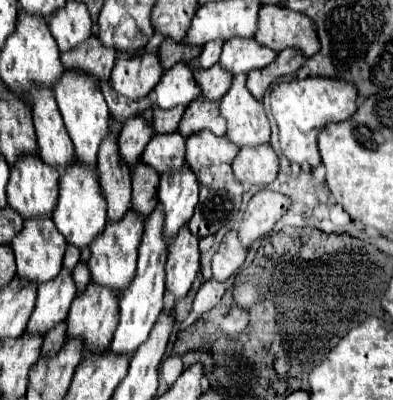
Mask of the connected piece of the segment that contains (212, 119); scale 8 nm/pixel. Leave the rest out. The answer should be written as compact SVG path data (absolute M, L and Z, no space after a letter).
M196 98L184 112L184 118L180 122L180 128L184 136L190 136L202 128L210 128L216 136L226 134L226 120L220 116L220 104Z

